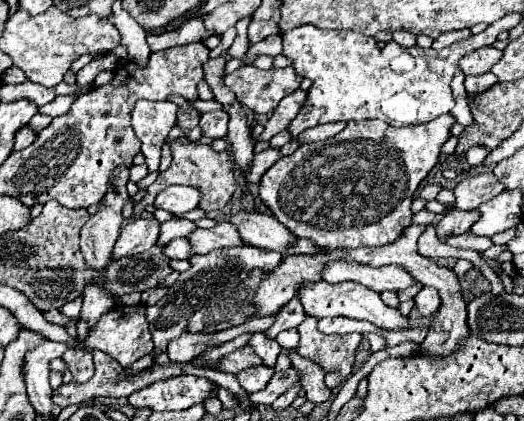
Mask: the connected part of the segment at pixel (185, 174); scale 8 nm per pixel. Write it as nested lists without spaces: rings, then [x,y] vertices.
[[[178,140],[170,144],[170,152],[172,152],[172,166],[166,172],[158,174],[156,182],[152,186],[148,186],[148,194],[144,196],[144,200],[134,206],[132,220],[136,220],[144,212],[144,206],[152,204],[154,196],[160,190],[164,190],[170,184],[184,184],[184,180],[188,180],[186,186],[194,186],[202,192],[202,210],[206,210],[206,212],[224,208],[226,202],[232,198],[232,194],[236,190],[236,178],[234,178],[236,164],[234,164],[234,158],[230,152],[214,152],[208,144],[196,144],[196,142],[180,144]]]

